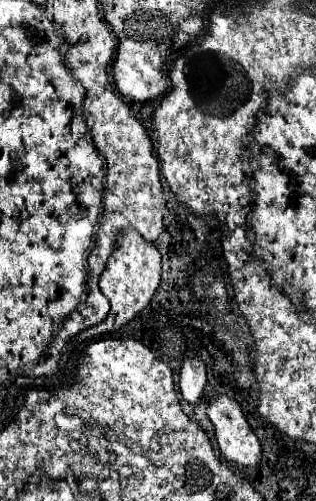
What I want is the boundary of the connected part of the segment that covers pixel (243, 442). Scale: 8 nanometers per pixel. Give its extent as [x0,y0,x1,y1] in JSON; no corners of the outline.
[207,397,261,467]

